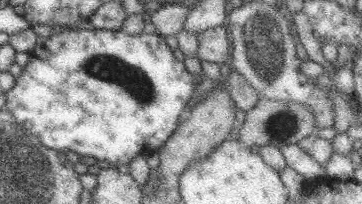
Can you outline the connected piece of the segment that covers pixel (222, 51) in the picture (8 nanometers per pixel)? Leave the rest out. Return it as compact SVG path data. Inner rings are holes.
M224 25L208 28L197 34L199 50L197 58L201 61L225 64L230 58L230 42L228 30Z

